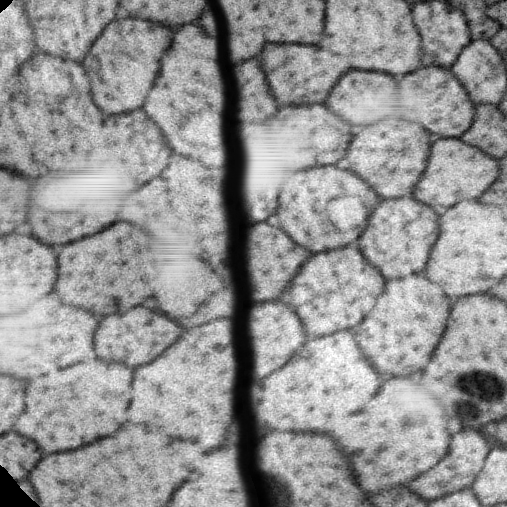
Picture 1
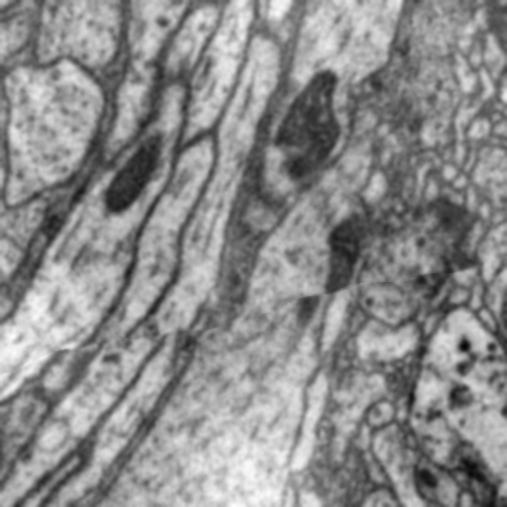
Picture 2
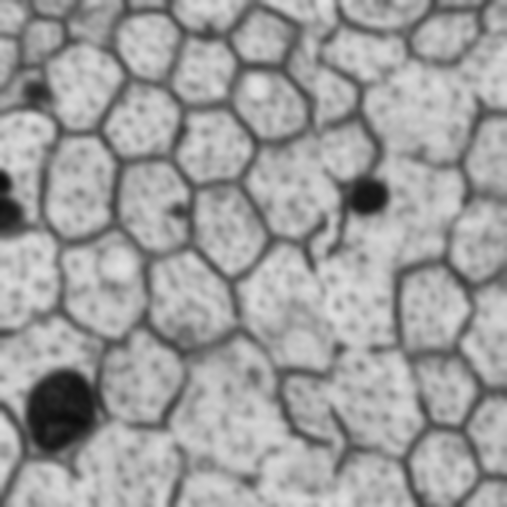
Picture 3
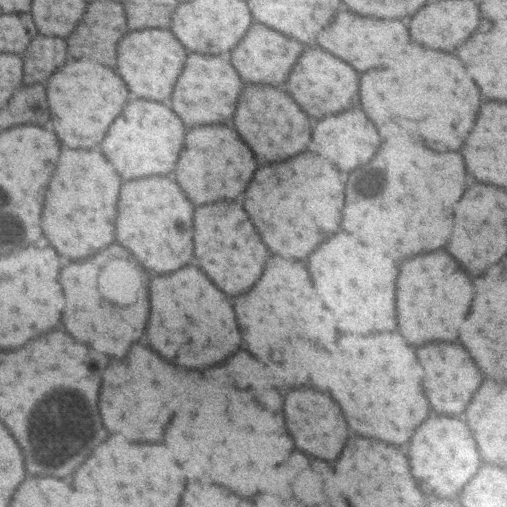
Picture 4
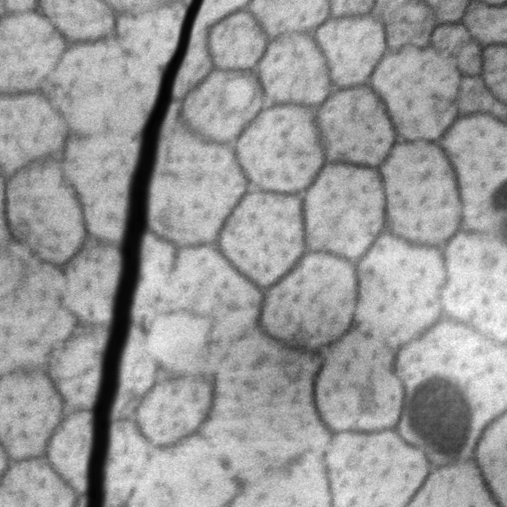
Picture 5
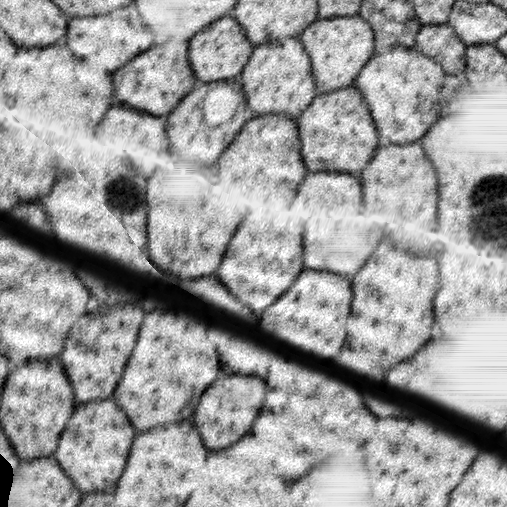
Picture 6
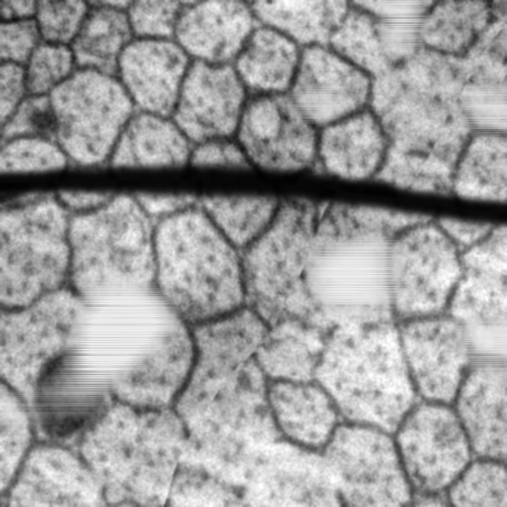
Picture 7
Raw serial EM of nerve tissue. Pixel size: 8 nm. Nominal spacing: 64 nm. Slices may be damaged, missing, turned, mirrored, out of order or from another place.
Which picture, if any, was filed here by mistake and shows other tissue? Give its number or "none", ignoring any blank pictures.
2

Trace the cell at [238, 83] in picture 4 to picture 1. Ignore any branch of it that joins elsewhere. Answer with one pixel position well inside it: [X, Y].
[391, 155]

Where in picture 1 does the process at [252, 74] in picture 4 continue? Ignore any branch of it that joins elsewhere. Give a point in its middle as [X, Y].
[361, 100]

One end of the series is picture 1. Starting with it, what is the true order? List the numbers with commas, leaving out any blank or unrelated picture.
1, 5, 6, 7, 3, 4

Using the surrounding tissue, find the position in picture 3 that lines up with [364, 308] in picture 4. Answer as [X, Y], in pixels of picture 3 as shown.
[364, 323]

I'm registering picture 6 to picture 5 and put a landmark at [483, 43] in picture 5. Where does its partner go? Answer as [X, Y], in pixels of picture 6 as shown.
[469, 41]

